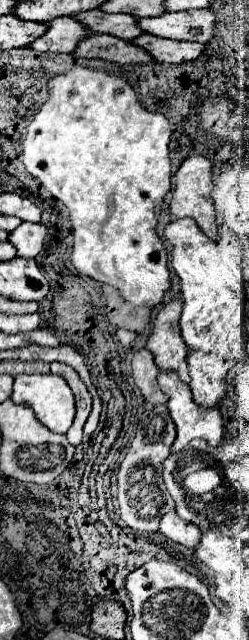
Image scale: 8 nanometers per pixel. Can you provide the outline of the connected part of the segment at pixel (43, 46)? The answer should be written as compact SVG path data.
M72 16L66 18L56 18L54 22L50 22L50 28L44 36L40 36L38 40L34 40L30 44L30 48L38 50L38 52L66 52L72 54L74 48L78 46L80 40L92 36L92 32L88 30L88 26L82 26L82 22L78 22Z

